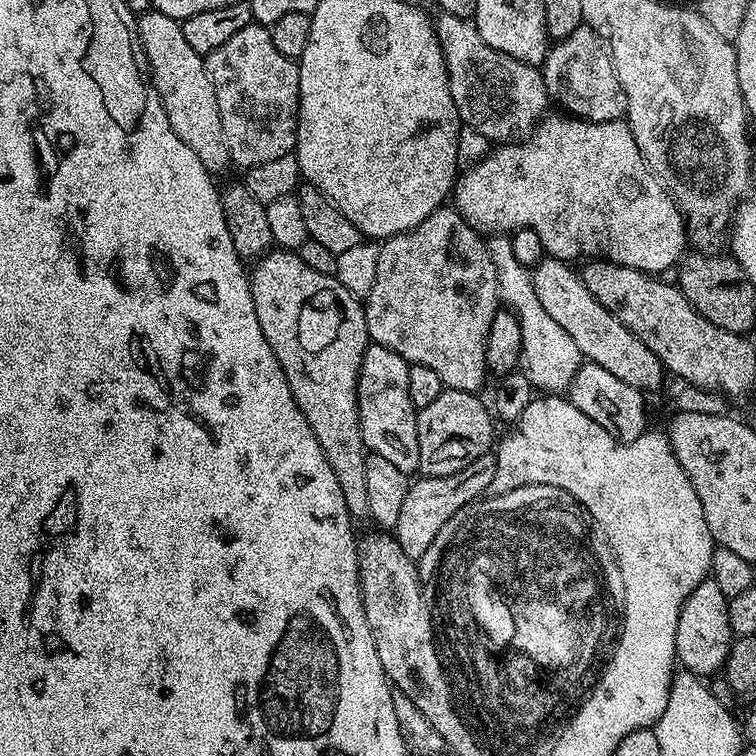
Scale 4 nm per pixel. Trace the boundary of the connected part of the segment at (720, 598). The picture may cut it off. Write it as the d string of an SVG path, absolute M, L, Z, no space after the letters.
M703 580L686 598L682 614L678 614L678 634L676 635L676 658L679 667L701 678L709 678L721 671L728 657L734 639L728 617L729 597L718 590L718 582Z

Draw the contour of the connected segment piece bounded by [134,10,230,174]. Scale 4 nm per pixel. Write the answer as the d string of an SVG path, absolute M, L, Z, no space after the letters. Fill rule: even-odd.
M149 10L139 13L134 32L150 73L150 83L160 93L160 101L174 134L182 138L194 154L198 154L198 162L202 162L208 172L219 174L226 171L230 168L228 143L218 114L218 98L204 65L205 57L198 55L186 42L180 21L161 12Z

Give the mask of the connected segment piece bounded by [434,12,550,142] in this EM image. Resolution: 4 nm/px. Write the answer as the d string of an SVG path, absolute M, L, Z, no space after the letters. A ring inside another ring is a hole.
M440 12L435 17L434 27L450 78L450 96L454 98L454 106L458 106L461 125L478 130L478 134L485 136L489 142L512 142L527 137L549 111L550 97L544 85L543 71L535 64L523 64L494 50L494 46L486 46L486 38L478 34L472 20Z

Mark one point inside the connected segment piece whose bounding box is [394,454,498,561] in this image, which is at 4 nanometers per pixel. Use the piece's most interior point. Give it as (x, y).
(430, 503)

